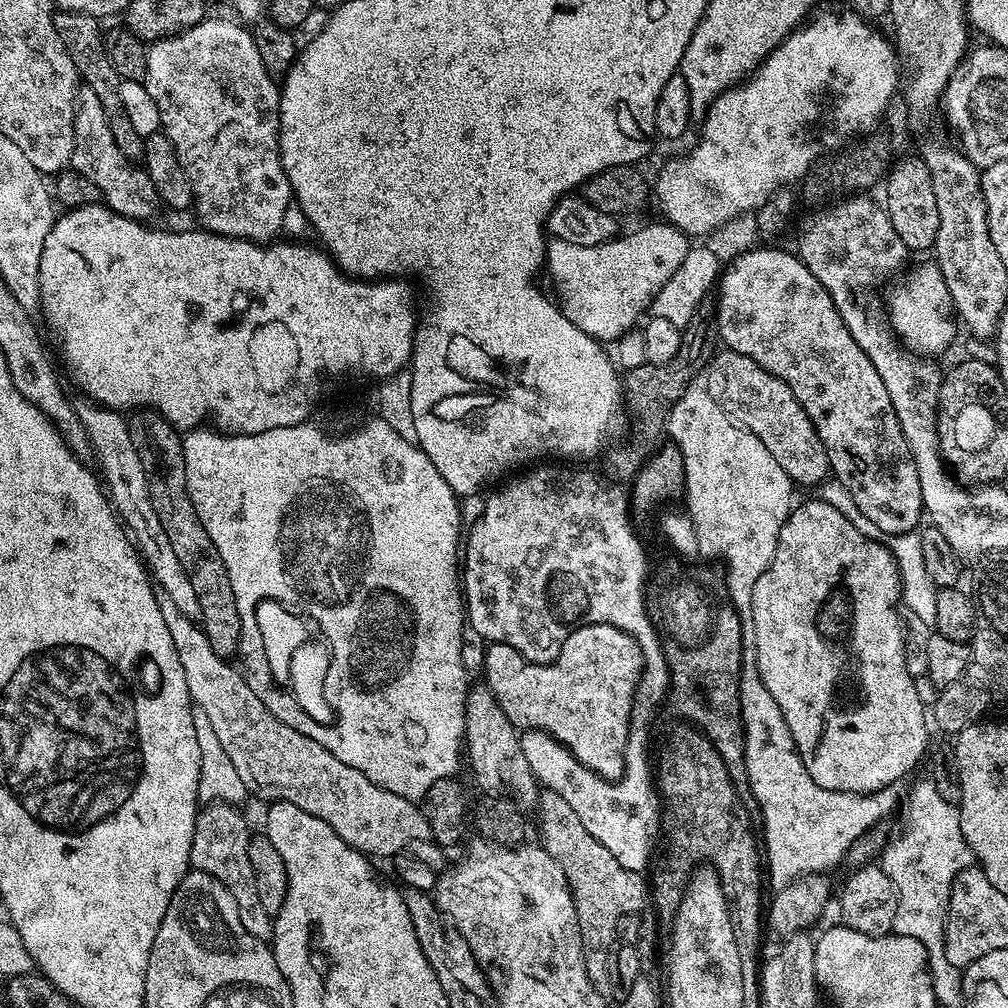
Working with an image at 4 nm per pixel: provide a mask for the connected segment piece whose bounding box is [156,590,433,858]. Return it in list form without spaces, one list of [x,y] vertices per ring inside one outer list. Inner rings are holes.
[[[157,591],[156,601],[166,621],[166,630],[170,630],[174,650],[178,650],[178,662],[182,662],[186,690],[190,690],[193,705],[207,713],[220,745],[238,770],[248,794],[256,795],[263,802],[290,802],[306,810],[306,814],[322,818],[342,842],[369,858],[392,858],[403,853],[410,842],[433,839],[430,822],[413,801],[382,790],[366,774],[354,770],[354,766],[346,766],[342,758],[334,758],[312,736],[294,730],[270,714],[262,698],[250,690],[245,673],[239,667],[231,668],[229,661],[214,654],[214,646],[210,646],[203,627],[182,614],[170,594]]]

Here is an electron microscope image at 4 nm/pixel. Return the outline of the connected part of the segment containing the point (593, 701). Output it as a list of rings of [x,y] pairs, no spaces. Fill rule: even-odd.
[[[583,624],[569,634],[569,637],[565,640],[564,648],[551,664],[535,664],[532,661],[528,661],[526,657],[523,657],[518,650],[509,644],[492,642],[487,647],[488,649],[484,652],[484,676],[488,679],[485,680],[486,686],[491,689],[498,706],[502,706],[502,714],[506,714],[506,718],[510,718],[510,722],[517,730],[543,730],[547,735],[555,736],[561,741],[568,742],[568,739],[576,732],[576,712],[580,712],[580,748],[578,747],[580,761],[592,772],[598,773],[604,780],[618,780],[623,776],[634,695],[636,695],[637,684],[641,681],[641,672],[644,671],[644,655],[635,638],[609,624]]]

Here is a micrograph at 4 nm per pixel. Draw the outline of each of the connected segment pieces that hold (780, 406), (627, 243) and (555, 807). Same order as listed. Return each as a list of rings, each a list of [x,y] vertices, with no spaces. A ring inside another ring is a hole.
[[[720,350],[717,356],[715,353],[711,357],[706,368],[706,378],[720,407],[740,427],[754,434],[754,438],[758,438],[758,442],[762,442],[770,454],[774,454],[774,462],[786,470],[793,482],[797,485],[820,484],[824,479],[829,479],[826,450],[818,438],[816,427],[786,382],[758,366],[754,358],[727,350]]]
[[[667,222],[659,223],[644,226],[624,237],[617,237],[613,242],[596,247],[576,246],[556,237],[547,241],[545,271],[549,272],[558,292],[561,312],[578,330],[600,343],[609,344],[631,331],[651,309],[658,291],[674,276],[674,271],[682,266],[683,259],[692,247],[687,233]]]
[[[541,791],[538,801],[540,812],[539,843],[562,866],[566,882],[572,891],[574,906],[578,914],[578,926],[584,939],[584,961],[586,974],[594,987],[603,989],[608,983],[609,949],[617,943],[616,927],[623,915],[639,913],[650,892],[641,873],[618,866],[618,858],[582,826],[578,814],[570,807],[562,794]]]

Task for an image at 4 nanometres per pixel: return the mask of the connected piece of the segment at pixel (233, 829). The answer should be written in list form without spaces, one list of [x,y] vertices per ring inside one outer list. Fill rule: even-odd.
[[[209,803],[199,809],[196,817],[196,829],[194,830],[194,842],[192,843],[191,867],[197,872],[205,872],[214,878],[218,878],[218,882],[222,882],[222,886],[226,886],[226,890],[230,890],[234,902],[238,902],[238,914],[242,918],[242,926],[246,926],[246,930],[250,930],[250,934],[254,934],[254,938],[268,942],[272,939],[274,916],[273,913],[263,908],[258,895],[258,881],[254,879],[254,866],[250,866],[252,836],[250,831],[248,832],[247,818],[239,811],[241,809],[237,805],[223,803]]]

